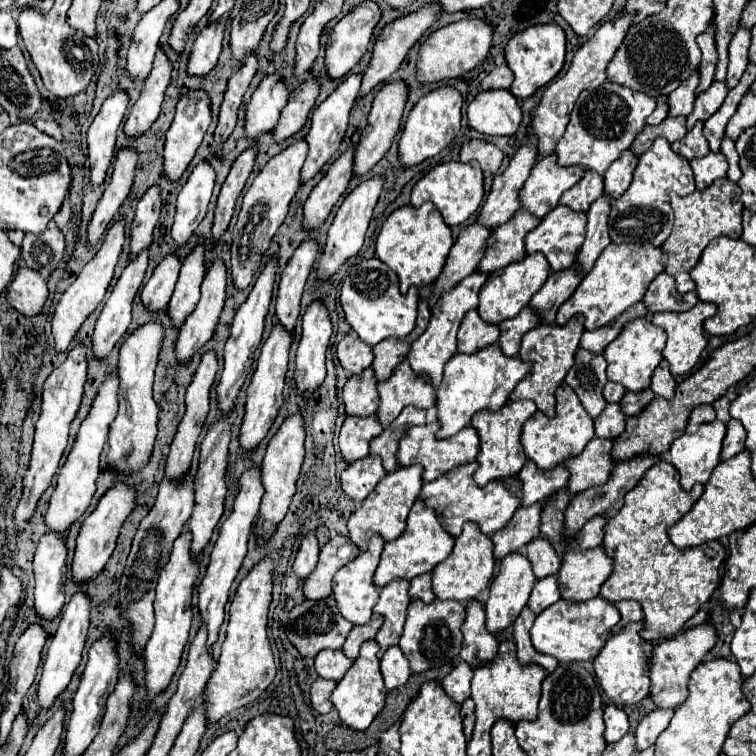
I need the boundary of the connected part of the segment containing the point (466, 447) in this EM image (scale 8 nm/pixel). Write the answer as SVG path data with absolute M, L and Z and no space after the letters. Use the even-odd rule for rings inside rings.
M438 421L436 423L428 423L422 427L410 427L406 437L400 441L400 449L398 449L398 461L400 465L414 465L420 463L424 467L424 481L434 481L436 477L442 477L444 473L452 471L458 465L464 463L472 463L476 461L478 453L480 453L480 437L478 431L474 427L466 427L462 429L458 435L448 437L448 439L438 439L436 433L438 429Z

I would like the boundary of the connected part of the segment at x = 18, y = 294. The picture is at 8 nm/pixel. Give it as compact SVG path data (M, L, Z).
M28 267L18 269L16 277L6 289L6 297L16 311L26 317L36 317L48 299L48 285L38 271Z

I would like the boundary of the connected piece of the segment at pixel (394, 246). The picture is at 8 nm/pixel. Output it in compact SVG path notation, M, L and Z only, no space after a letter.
M424 203L418 209L404 205L384 221L376 239L376 257L398 273L400 291L406 293L410 285L426 287L440 275L452 243L450 227L444 223L434 203Z

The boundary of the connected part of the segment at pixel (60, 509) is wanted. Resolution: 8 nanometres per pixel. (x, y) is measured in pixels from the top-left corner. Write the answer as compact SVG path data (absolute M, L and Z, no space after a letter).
M114 371L100 385L98 395L92 403L92 409L78 429L72 451L68 453L66 463L58 473L58 479L56 479L58 485L52 493L50 507L46 513L46 525L50 531L68 531L68 527L88 509L88 505L92 501L92 495L96 491L96 479L100 475L100 453L102 453L106 439L108 439L108 427L114 421L116 411L118 411L118 385L120 385L118 373Z

